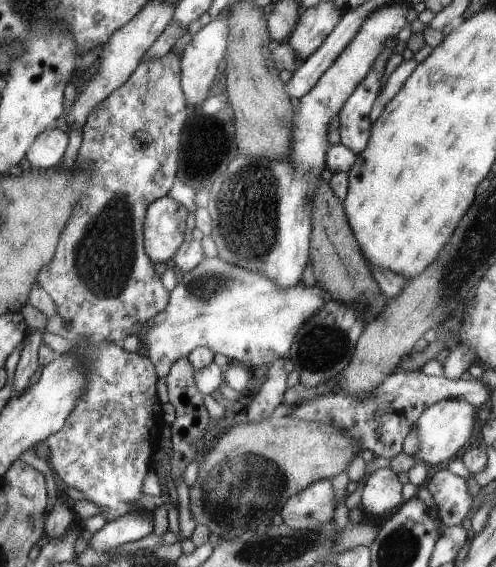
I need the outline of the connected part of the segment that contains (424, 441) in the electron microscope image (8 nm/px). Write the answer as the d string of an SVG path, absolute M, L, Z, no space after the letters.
M442 399L430 405L422 411L422 414L414 423L419 445L412 456L431 469L434 465L438 465L446 459L452 459L452 455L458 453L458 449L472 435L472 425L474 425L474 407L464 399Z

